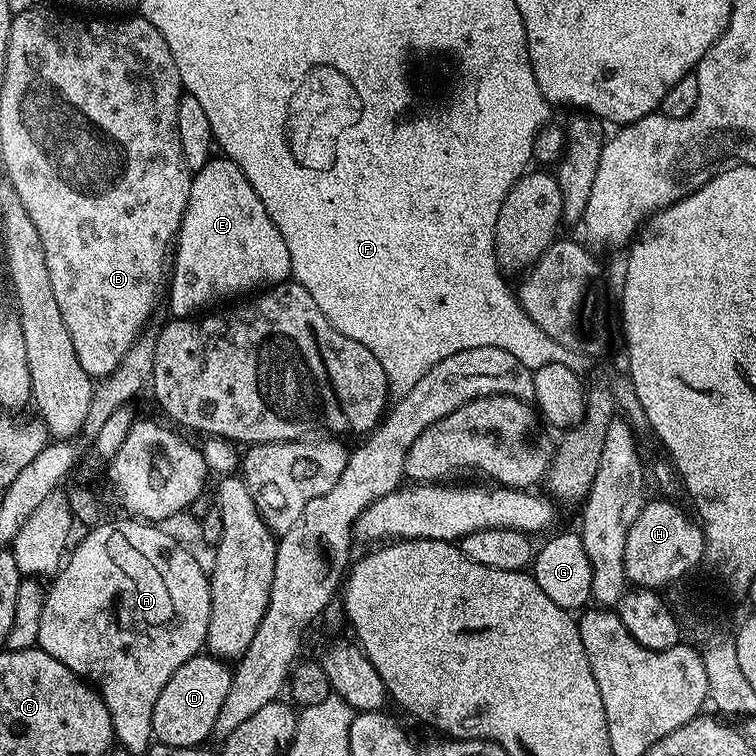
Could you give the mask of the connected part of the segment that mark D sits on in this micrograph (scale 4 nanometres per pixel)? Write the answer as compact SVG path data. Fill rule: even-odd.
M201 654L182 662L174 670L174 678L162 686L158 702L152 711L152 735L159 743L175 748L194 748L205 743L207 736L214 733L214 722L218 722L218 710L226 702L230 691L232 668L225 661L211 655Z

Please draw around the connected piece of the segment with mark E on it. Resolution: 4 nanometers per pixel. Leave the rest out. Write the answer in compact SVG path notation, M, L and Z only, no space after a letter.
M213 158L206 162L206 166L195 169L188 205L174 241L174 259L170 264L166 304L168 300L171 315L176 318L195 317L216 306L211 304L216 304L227 296L243 297L265 286L285 283L291 274L290 250L286 250L286 242L282 234L278 234L278 226L274 226L270 214L266 214L262 198L258 198L258 194L254 194L254 186L246 182L246 174L242 174L235 162L227 158Z

